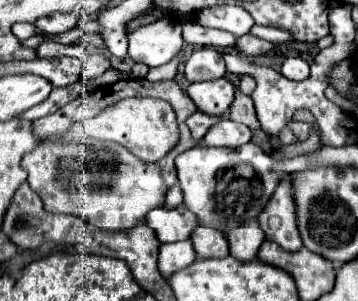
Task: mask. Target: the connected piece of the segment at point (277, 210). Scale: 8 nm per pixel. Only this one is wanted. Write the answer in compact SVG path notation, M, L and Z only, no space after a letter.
M290 178L278 183L272 199L264 207L264 211L258 215L258 223L266 239L278 243L284 251L298 251L302 247L302 241L296 229L290 184Z

